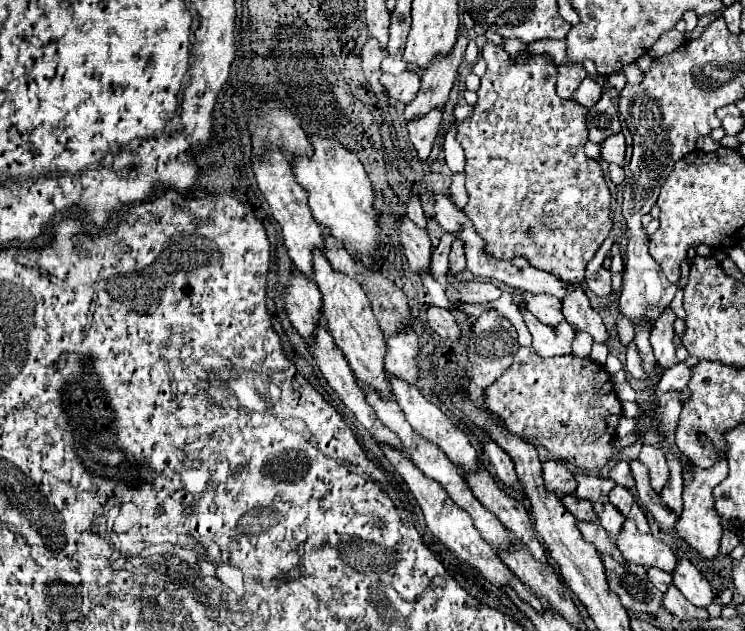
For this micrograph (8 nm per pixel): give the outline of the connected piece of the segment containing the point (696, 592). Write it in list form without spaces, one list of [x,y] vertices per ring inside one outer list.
[[[678,559],[676,569],[672,571],[672,581],[692,605],[706,607],[712,603],[710,583],[688,559]]]

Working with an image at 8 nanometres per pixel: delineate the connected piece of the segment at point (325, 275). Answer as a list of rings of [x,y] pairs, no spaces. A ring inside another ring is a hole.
[[[320,249],[312,251],[312,263],[314,263],[314,281],[322,293],[322,315],[326,319],[328,331],[334,337],[336,347],[344,353],[350,369],[354,371],[360,383],[368,383],[376,387],[380,395],[392,395],[388,391],[388,379],[384,371],[384,351],[386,351],[384,333],[374,319],[370,301],[364,295],[362,287],[352,277],[334,271]]]

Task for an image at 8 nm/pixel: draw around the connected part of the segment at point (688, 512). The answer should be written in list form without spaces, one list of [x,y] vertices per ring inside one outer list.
[[[722,459],[720,463],[716,463],[716,467],[712,467],[712,471],[700,471],[696,467],[696,479],[692,479],[692,483],[684,483],[684,511],[680,515],[680,521],[676,525],[678,537],[682,541],[686,541],[692,549],[698,551],[700,557],[704,559],[714,559],[718,555],[720,549],[720,539],[722,539],[722,525],[720,519],[716,519],[716,511],[712,511],[712,489],[726,479],[728,475],[728,463],[726,459]]]

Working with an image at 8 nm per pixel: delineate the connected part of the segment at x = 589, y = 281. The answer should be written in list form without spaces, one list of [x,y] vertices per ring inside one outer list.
[[[608,237],[606,243],[598,249],[598,253],[592,257],[592,261],[586,265],[586,285],[598,297],[608,297],[610,295],[610,271],[602,267],[602,261],[606,259],[611,246],[612,239]]]

